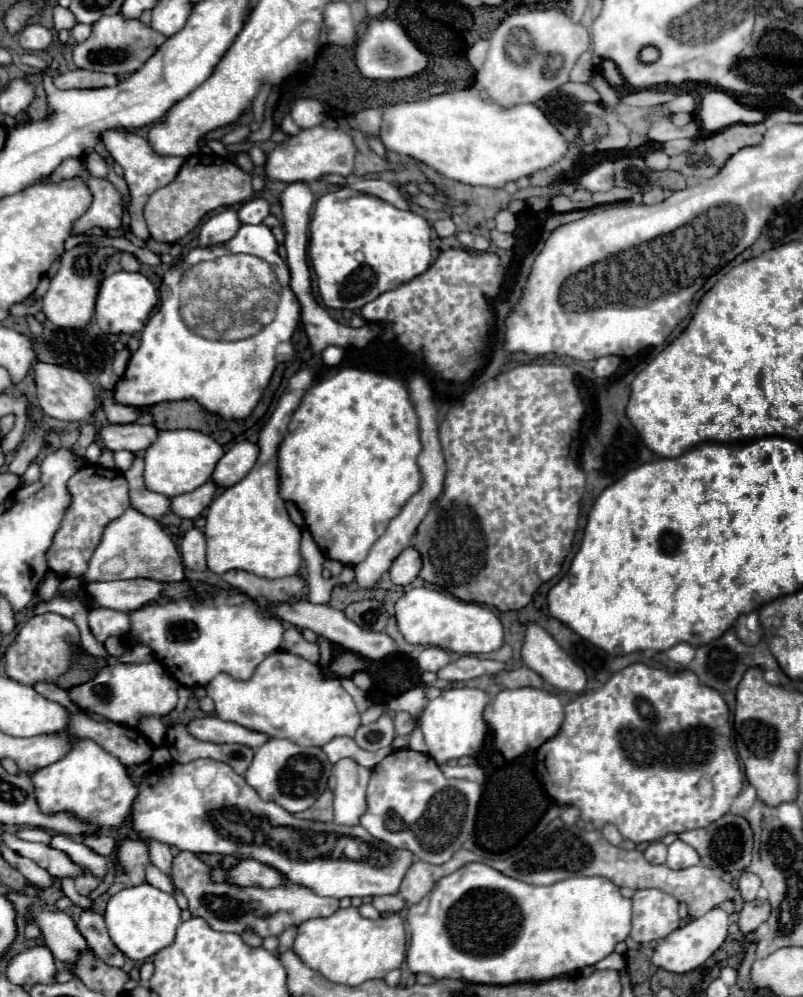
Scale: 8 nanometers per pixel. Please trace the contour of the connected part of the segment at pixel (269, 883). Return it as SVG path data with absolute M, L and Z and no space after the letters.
M245 859L239 861L235 867L227 869L227 883L239 887L277 887L279 883L283 883L283 879L279 879L279 873L271 871L271 867L263 867L263 863Z

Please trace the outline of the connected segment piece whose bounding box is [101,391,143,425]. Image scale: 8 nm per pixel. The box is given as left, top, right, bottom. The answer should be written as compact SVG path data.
M103 391L101 397L103 397L103 409L107 413L107 419L109 423L115 423L115 425L127 425L127 423L135 423L143 413L141 409L137 407L127 407L127 405L119 405L111 399L113 391Z

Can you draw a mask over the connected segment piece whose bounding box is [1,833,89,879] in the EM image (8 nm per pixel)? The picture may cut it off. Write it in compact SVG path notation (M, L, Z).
M3 833L1 841L7 843L7 847L11 847L15 853L33 859L39 867L43 867L49 875L53 875L57 879L89 875L89 871L85 867L77 865L75 861L71 861L71 857L67 853L57 851L45 843L29 843L11 833Z

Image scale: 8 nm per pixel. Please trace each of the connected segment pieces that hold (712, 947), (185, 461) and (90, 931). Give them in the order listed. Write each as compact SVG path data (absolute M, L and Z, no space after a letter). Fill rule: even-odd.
M715 907L711 909L707 915L675 929L671 935L665 937L665 941L661 945L655 947L655 953L653 953L653 963L665 971L673 971L673 973L687 973L687 971L693 971L697 969L699 965L703 965L721 945L723 941L727 939L727 929L729 929L729 915Z
M159 431L157 441L145 451L145 483L149 491L177 497L207 483L215 471L217 461L223 457L223 447L209 435L199 431Z
M83 911L77 921L79 933L85 937L89 949L107 965L111 967L123 967L125 955L111 943L107 935L107 927L103 921L103 915L95 911Z

